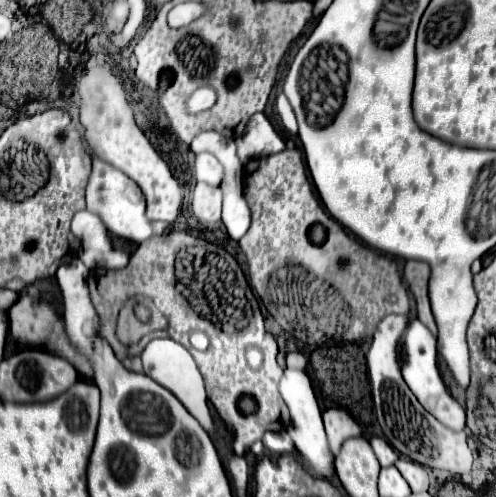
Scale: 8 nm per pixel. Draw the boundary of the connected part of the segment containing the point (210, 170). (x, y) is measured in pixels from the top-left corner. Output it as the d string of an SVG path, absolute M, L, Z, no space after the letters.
M204 152L204 154L196 156L194 174L196 174L198 180L202 180L202 182L206 182L210 186L220 186L222 176L224 176L224 168L212 154Z

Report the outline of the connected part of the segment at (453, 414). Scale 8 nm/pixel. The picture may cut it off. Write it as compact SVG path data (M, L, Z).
M416 318L408 324L404 338L402 338L402 376L418 402L434 416L438 418L444 426L452 430L464 430L466 428L466 414L464 408L450 396L446 390L440 374L438 374L438 354L436 354L436 338L432 332Z

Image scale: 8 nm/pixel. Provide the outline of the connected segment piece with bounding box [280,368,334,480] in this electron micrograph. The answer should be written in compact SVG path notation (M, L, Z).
M284 370L284 376L280 380L280 394L286 402L286 406L290 408L290 436L294 440L294 446L298 450L298 454L302 456L302 460L308 464L308 468L322 476L322 478L330 478L334 474L334 456L328 448L328 440L326 440L326 432L324 432L324 424L322 424L322 416L320 416L320 406L316 400L316 394L312 390L312 382L310 378L300 372L300 370Z

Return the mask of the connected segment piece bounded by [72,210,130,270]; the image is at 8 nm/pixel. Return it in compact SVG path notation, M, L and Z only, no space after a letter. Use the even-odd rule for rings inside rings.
M80 210L72 218L72 234L80 240L80 260L88 266L102 266L102 268L124 268L128 264L128 252L122 248L114 248L112 240L108 238L108 230L102 220L88 212Z

